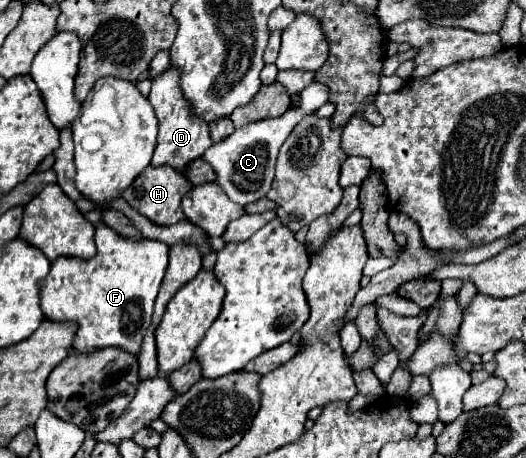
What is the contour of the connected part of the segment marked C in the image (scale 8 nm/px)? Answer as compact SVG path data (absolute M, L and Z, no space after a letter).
M313 82L313 84L309 84L301 92L301 106L297 110L287 110L279 118L257 120L253 124L241 126L231 136L223 138L221 142L211 144L203 152L201 158L215 170L217 184L225 190L225 194L233 202L237 202L241 206L247 206L251 202L257 202L257 200L265 198L267 192L271 190L271 182L275 178L277 152L279 152L281 144L285 142L285 138L291 134L291 128L301 120L301 116L305 116L305 114L321 108L327 100L329 100L329 86L325 86L321 82Z

